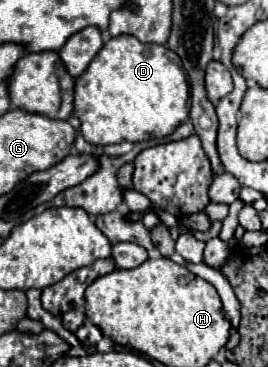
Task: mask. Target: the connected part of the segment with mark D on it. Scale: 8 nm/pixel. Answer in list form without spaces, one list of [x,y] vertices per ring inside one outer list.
[[[121,34],[121,36],[115,36],[109,42],[105,42],[103,48],[99,50],[99,54],[91,60],[89,68],[75,80],[75,112],[73,112],[73,116],[79,118],[79,122],[81,122],[79,130],[81,130],[83,138],[95,146],[109,146],[109,144],[119,144],[119,142],[141,142],[147,138],[161,138],[161,136],[171,134],[179,126],[179,122],[189,116],[189,82],[187,82],[187,76],[185,76],[181,64],[177,62],[177,56],[173,60],[173,52],[167,46],[163,46],[163,44],[141,44],[135,36]]]

